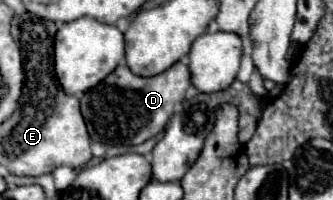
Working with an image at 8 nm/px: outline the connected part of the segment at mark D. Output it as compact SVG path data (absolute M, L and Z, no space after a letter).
M174 63L160 75L140 77L126 65L116 67L104 81L80 97L82 115L88 125L92 141L106 145L140 145L146 139L160 133L174 115L176 103L184 101L184 93L190 87L190 69L184 63Z

